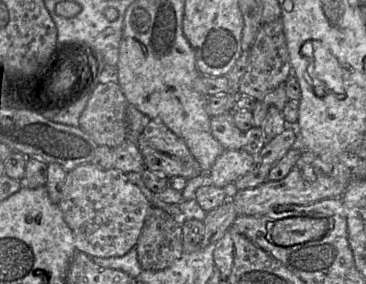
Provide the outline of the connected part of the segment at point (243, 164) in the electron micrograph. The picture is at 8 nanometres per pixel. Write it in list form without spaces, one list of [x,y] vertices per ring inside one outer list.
[[[224,150],[207,174],[207,182],[218,188],[234,183],[246,175],[254,164],[254,156],[241,150]]]

